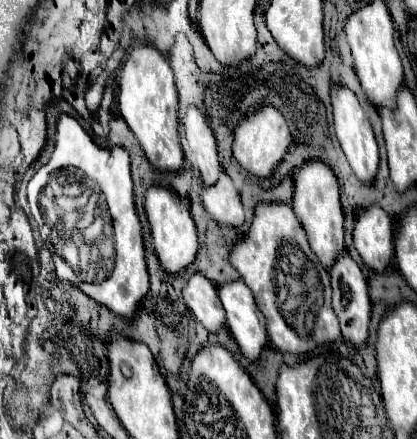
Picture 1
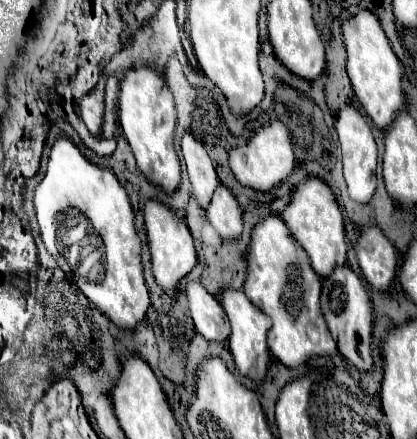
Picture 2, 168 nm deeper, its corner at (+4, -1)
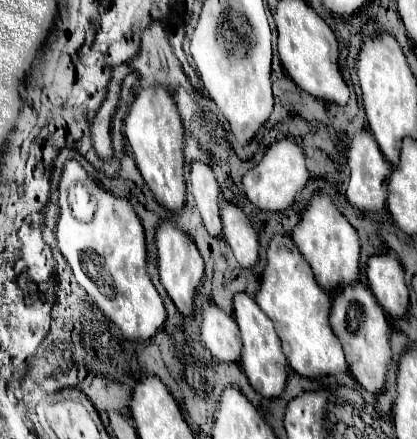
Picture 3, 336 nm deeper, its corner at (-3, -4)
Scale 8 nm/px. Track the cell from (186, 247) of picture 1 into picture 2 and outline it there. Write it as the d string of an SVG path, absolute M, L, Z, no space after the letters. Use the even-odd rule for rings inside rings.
M154 200L146 202L144 220L146 220L146 232L148 232L148 246L152 254L154 278L156 282L160 282L160 286L164 286L164 290L174 294L176 284L196 266L196 250L194 250L190 230L172 210L168 210L164 204Z

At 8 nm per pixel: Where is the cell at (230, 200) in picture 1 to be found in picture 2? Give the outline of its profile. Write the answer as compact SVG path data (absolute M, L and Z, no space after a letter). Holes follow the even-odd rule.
M226 186L214 190L206 216L222 240L236 240L242 234L242 210Z

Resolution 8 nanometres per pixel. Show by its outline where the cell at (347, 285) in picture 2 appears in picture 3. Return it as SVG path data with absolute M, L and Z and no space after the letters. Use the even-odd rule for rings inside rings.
M359 281L339 289L331 303L329 321L331 321L335 335L339 337L341 345L343 345L351 375L369 393L379 393L385 385L387 365L391 361L391 349L389 349L389 323L387 323L385 311L381 309L381 305L373 297L373 293Z

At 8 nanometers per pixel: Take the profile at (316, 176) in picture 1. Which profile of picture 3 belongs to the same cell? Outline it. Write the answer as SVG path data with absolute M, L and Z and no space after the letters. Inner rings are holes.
M325 193L313 195L307 209L301 213L299 223L291 231L295 247L301 251L305 261L311 265L315 279L323 289L335 291L343 285L351 285L359 277L359 237L353 225L339 213L331 197Z

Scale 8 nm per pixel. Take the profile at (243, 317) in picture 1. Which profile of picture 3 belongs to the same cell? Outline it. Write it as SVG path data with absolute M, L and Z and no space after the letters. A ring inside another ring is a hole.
M237 293L235 303L233 303L233 317L239 323L241 335L243 335L243 353L241 353L241 367L253 385L257 393L261 393L267 399L279 397L285 379L287 379L287 361L281 351L281 341L277 337L277 331L273 327L273 321L259 309L255 299L247 293Z

